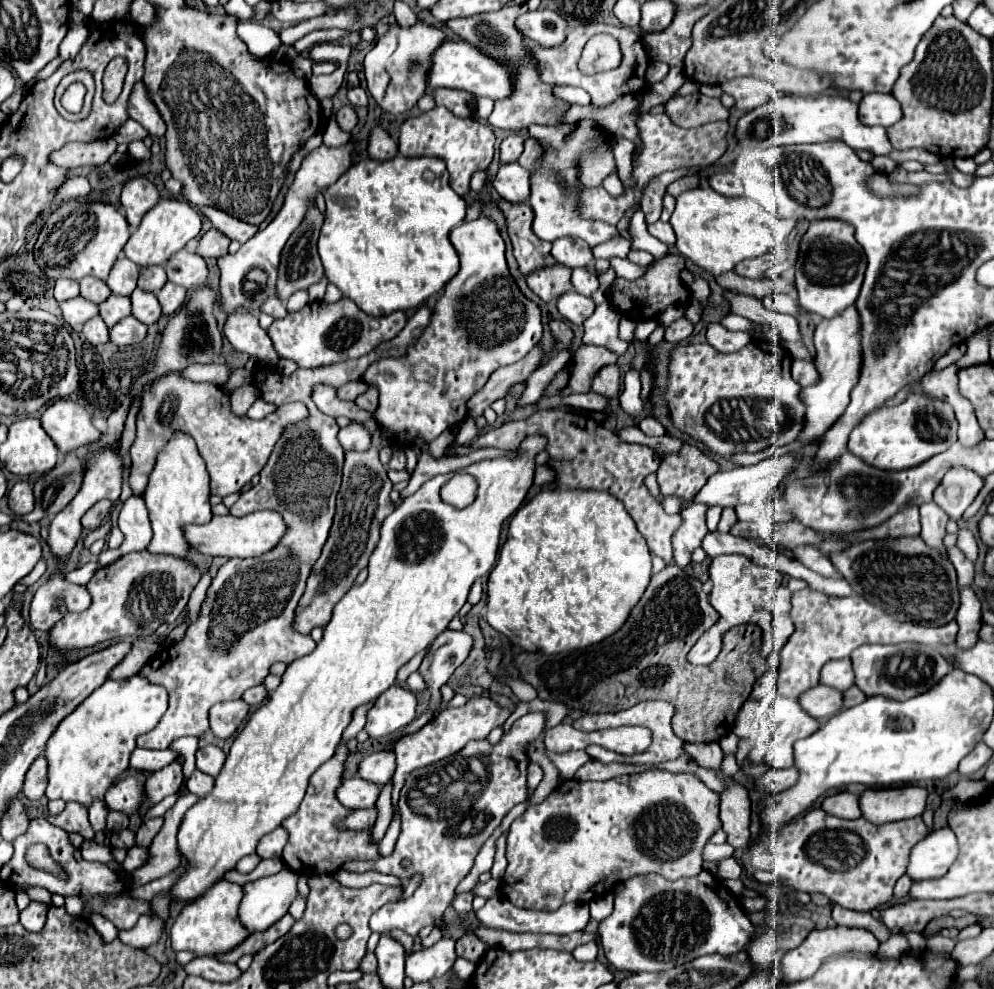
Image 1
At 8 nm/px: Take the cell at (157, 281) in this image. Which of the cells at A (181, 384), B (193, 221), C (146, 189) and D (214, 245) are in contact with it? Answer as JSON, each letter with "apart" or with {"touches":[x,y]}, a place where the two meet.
{"A":"apart","B":{"touches":[151,265]},"C":"apart","D":"apart"}

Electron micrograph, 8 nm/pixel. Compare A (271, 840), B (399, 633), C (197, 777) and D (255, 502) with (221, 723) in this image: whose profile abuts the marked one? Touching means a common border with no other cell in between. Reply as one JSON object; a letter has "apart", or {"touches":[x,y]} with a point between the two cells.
{"A":"apart","B":{"touches":[244,721]},"C":"apart","D":{"touches":[213,705]}}

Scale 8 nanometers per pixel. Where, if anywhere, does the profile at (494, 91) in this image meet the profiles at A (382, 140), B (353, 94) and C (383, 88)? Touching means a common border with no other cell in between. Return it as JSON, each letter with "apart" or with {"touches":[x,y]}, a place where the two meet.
{"A":"apart","B":"apart","C":{"touches":[429,61]}}

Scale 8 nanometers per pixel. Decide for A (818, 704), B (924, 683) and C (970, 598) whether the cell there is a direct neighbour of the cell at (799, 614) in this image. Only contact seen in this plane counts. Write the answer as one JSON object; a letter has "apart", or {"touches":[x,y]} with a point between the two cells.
{"A":{"touches":[804,708]},"B":{"touches":[893,644]},"C":{"touches":[957,631]}}

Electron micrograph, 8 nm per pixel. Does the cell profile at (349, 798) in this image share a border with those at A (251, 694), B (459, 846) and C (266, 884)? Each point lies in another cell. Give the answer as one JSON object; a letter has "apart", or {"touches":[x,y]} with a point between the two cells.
{"A":"apart","B":"apart","C":"apart"}

